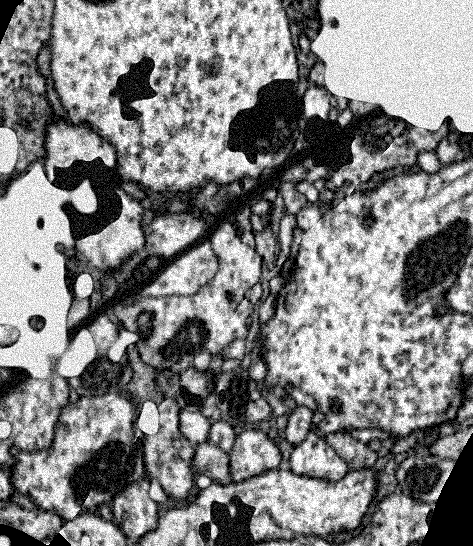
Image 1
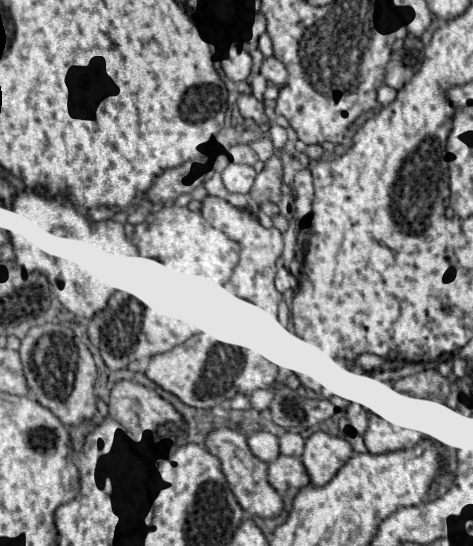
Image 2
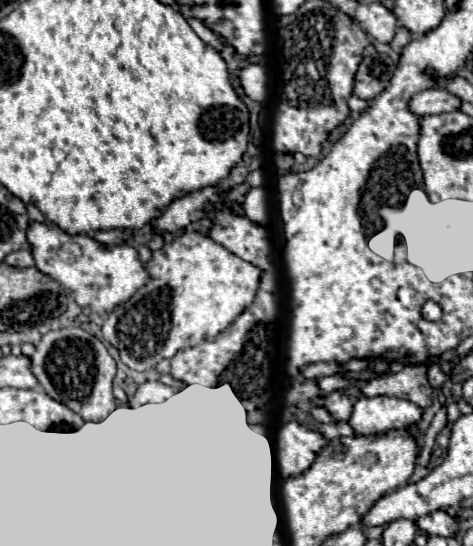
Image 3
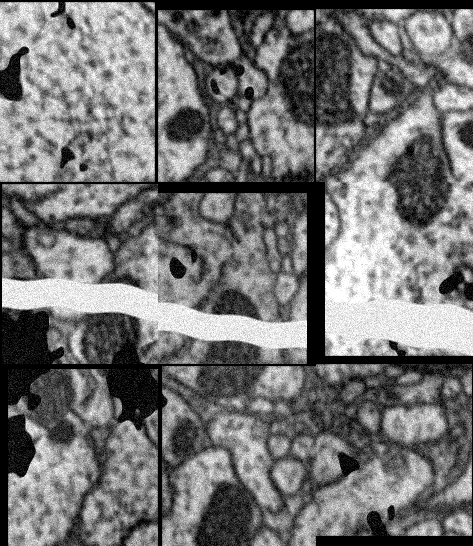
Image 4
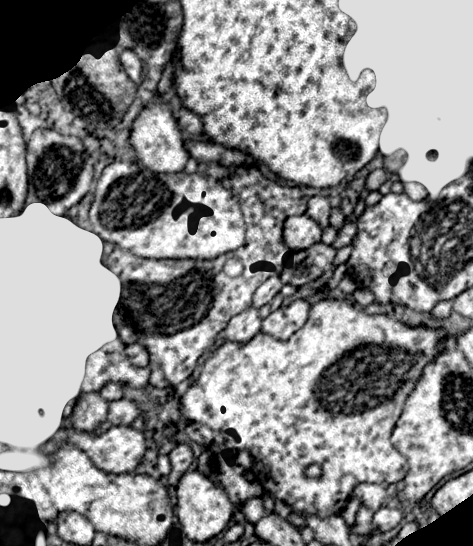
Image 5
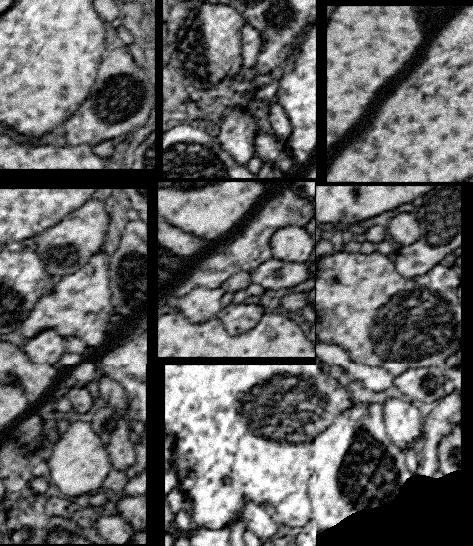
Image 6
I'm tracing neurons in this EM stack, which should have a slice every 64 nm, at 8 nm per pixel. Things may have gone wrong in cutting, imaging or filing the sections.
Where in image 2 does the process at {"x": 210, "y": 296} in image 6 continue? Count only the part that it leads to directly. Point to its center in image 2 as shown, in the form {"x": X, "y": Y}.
{"x": 285, "y": 280}

